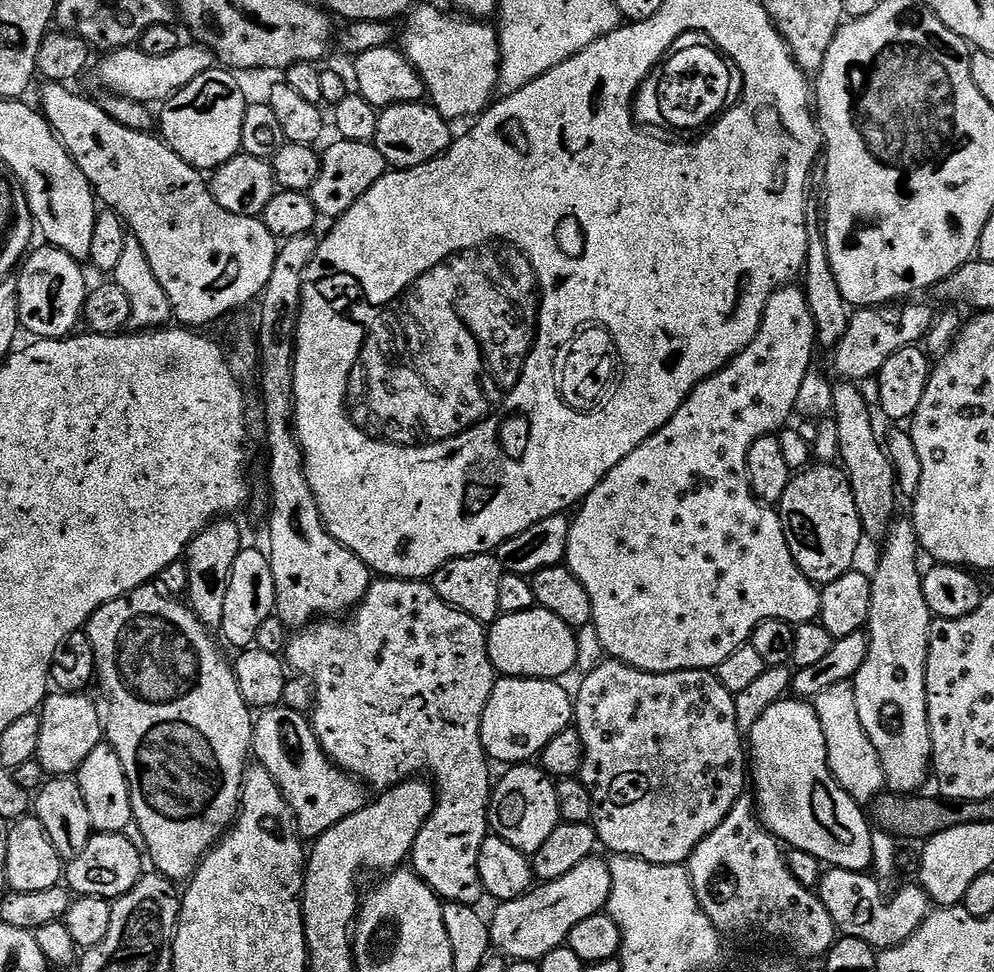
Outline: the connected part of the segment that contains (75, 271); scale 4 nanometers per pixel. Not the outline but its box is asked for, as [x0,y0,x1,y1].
[18,246,90,340]

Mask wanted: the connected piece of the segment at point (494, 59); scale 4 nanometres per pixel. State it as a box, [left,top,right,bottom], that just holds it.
[402,4,500,122]

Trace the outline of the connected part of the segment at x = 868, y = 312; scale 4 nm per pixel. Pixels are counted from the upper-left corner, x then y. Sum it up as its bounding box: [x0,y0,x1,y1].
[834,303,934,382]

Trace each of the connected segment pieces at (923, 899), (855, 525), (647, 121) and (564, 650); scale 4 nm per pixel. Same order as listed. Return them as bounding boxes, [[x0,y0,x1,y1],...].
[[818,867,930,950],[778,462,865,586],[628,32,737,148],[487,606,578,681]]

